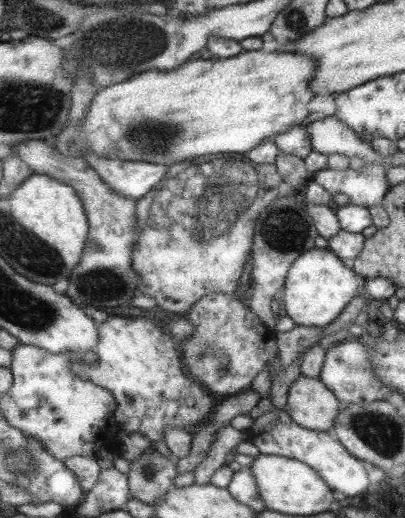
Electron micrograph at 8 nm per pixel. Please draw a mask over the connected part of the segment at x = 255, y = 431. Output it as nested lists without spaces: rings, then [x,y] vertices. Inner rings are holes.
[[[273,407],[273,409],[253,419],[253,426],[246,430],[248,442],[252,442],[259,448],[261,454],[272,454],[286,457],[293,457],[310,466],[333,488],[337,494],[357,496],[367,492],[369,476],[363,461],[353,456],[337,440],[331,431],[312,431],[296,424],[286,409]]]

